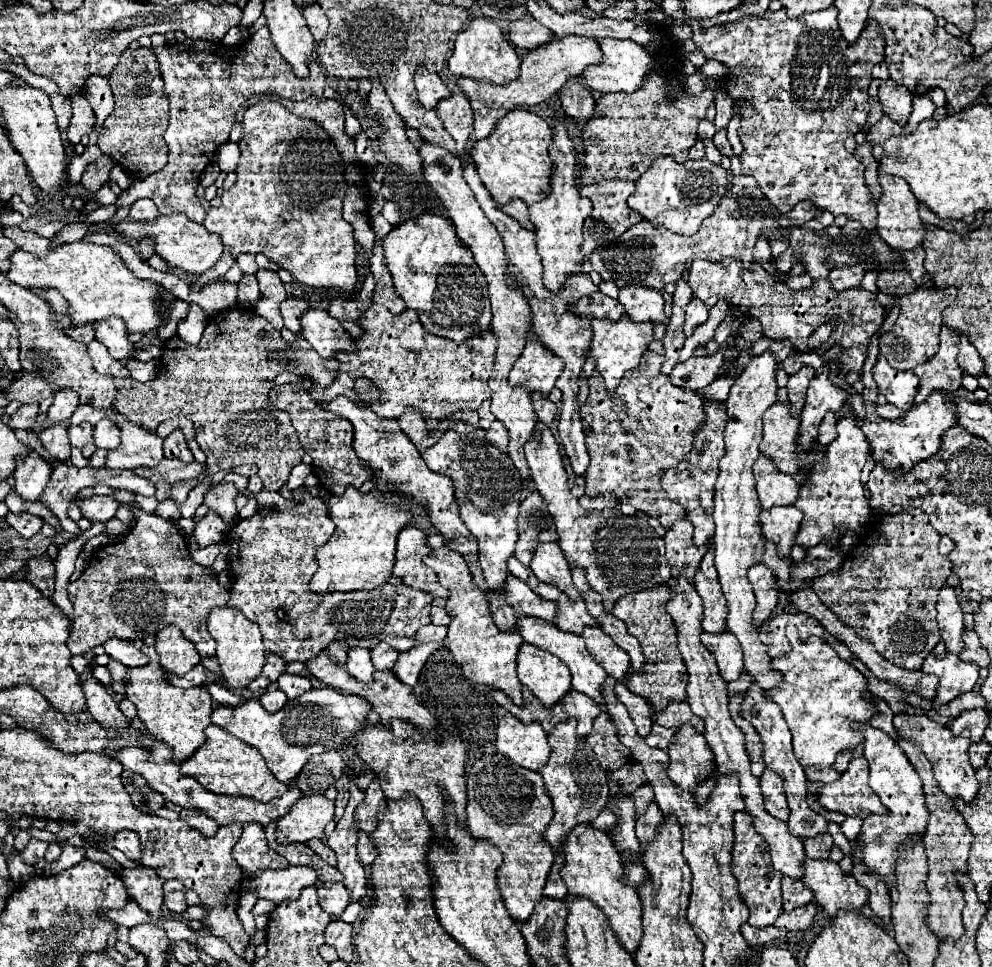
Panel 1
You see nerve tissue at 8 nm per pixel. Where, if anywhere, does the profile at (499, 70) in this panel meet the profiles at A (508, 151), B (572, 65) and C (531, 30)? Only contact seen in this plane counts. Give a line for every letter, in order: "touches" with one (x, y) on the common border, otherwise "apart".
A: apart
B: touches (492, 82)
C: touches (511, 42)

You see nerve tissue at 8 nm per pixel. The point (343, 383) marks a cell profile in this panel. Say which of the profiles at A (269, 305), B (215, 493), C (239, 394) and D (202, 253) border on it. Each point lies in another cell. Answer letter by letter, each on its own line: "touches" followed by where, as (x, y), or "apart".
A: apart
B: apart
C: touches (333, 375)
D: apart

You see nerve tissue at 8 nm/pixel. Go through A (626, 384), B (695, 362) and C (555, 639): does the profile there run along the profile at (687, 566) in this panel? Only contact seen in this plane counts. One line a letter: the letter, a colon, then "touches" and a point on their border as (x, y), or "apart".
A: touches (676, 521)
B: apart
C: apart

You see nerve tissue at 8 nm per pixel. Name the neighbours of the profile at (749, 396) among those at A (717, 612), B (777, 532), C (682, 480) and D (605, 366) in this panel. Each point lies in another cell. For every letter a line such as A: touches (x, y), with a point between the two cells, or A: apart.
A: touches (720, 587)
B: touches (760, 522)
C: touches (718, 470)
D: apart

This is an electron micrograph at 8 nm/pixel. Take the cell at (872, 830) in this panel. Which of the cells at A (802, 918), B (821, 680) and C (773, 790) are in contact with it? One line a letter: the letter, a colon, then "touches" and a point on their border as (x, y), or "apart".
A: apart
B: touches (858, 729)
C: apart

